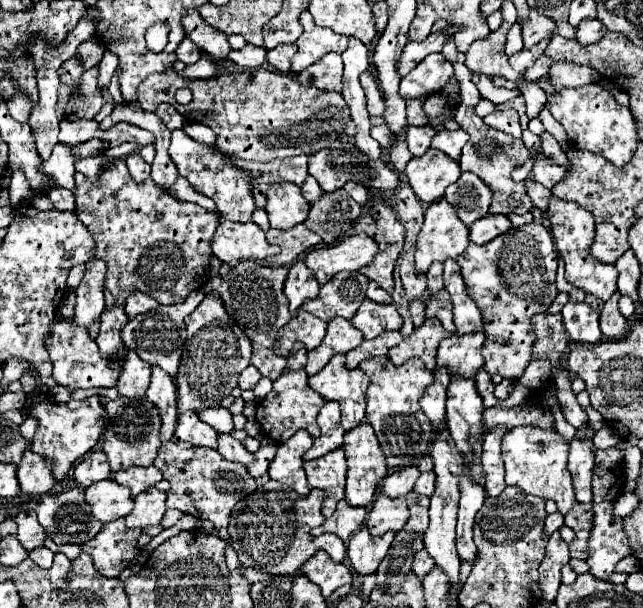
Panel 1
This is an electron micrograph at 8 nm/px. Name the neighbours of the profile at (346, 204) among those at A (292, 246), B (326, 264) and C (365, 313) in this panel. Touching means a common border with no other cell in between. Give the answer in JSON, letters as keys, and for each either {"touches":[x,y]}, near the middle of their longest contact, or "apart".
{"A":{"touches":[312,232]},"B":{"touches":[336,241]},"C":"apart"}

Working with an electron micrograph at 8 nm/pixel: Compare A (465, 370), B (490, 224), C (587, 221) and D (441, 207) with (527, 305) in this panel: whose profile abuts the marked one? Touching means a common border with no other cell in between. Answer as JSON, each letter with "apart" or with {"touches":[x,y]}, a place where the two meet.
{"A":{"touches":[481,349]},"B":{"touches":[492,239]},"C":{"touches":[553,241]},"D":{"touches":[463,250]}}

